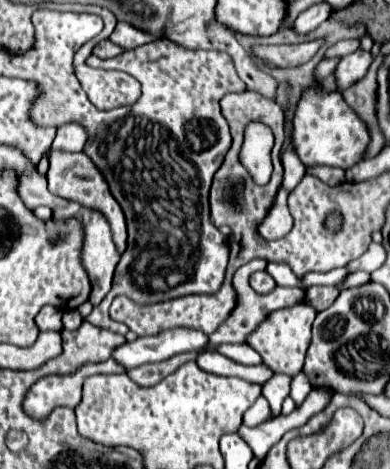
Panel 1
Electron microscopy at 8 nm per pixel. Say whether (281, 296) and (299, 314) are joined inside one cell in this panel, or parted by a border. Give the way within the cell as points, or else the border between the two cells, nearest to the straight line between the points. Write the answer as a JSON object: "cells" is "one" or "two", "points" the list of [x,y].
{"cells":"two","points":[[245,343],[246,339],[254,332],[254,329],[257,329],[257,326],[271,312],[305,302]]}

